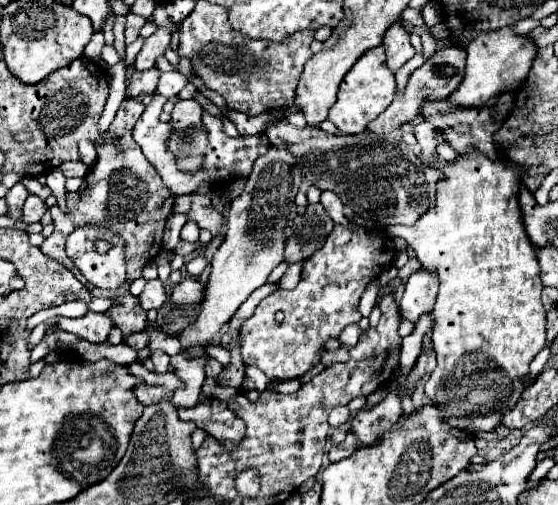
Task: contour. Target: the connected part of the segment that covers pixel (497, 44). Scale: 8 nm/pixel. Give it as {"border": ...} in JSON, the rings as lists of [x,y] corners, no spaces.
{"border":[[[510,27],[478,33],[462,49],[466,51],[464,79],[460,81],[458,89],[452,95],[448,95],[448,101],[464,109],[484,109],[488,101],[500,95],[504,89],[516,87],[520,81],[524,81],[536,53],[536,47],[532,47],[532,43],[528,43],[526,37],[516,35]]]}

